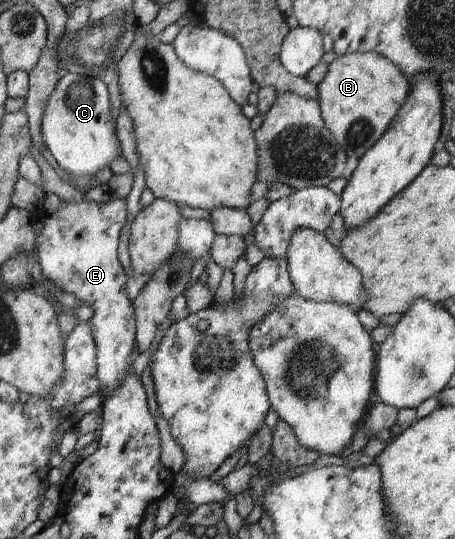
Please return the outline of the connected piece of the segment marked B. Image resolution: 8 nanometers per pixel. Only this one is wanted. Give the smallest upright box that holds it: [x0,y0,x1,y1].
[317,52,410,159]

